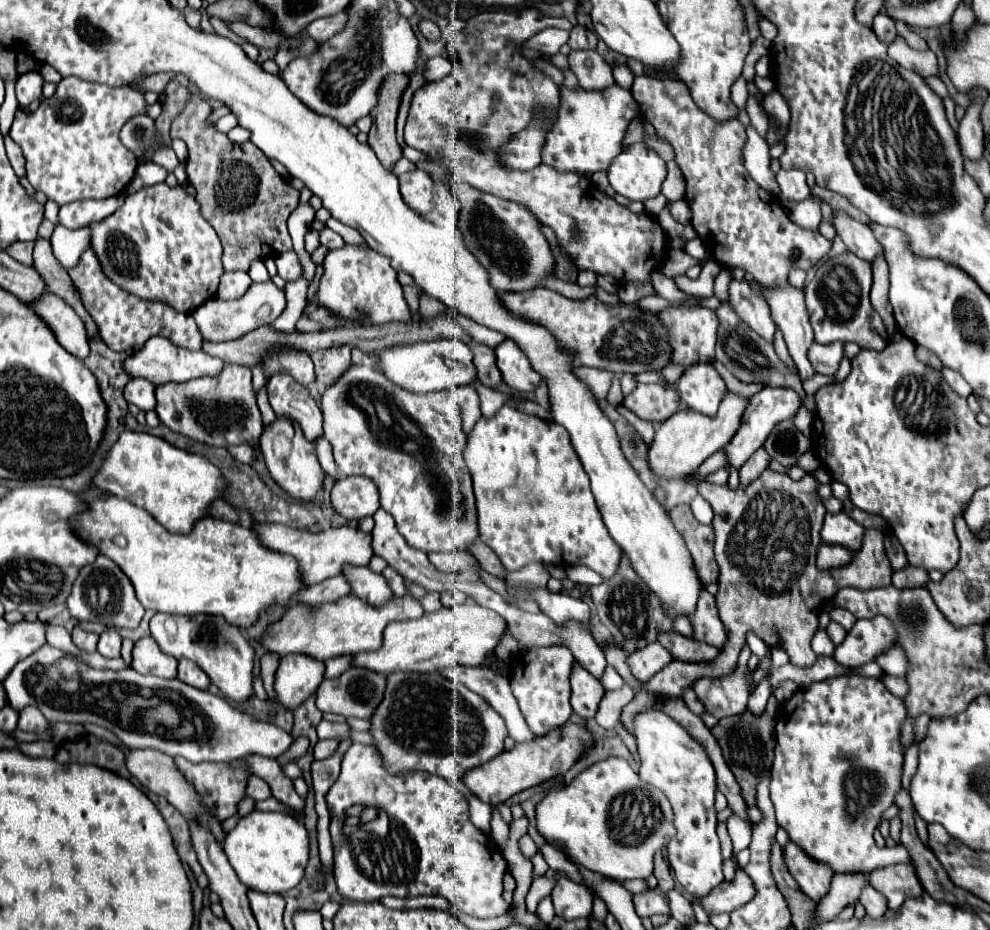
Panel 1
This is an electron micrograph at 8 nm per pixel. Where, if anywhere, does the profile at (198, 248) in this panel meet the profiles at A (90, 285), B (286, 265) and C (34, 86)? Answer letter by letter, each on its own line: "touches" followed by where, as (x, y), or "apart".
A: touches (128, 291)
B: apart
C: apart

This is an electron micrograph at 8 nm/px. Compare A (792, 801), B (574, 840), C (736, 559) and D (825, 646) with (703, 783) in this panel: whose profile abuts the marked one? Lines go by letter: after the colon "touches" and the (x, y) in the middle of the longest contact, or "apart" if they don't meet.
A: apart
B: touches (665, 800)
C: touches (641, 713)
D: apart

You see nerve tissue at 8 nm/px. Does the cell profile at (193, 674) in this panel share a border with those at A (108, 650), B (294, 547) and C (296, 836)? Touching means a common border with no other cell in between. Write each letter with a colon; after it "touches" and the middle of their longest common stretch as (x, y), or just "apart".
A: apart
B: apart
C: apart

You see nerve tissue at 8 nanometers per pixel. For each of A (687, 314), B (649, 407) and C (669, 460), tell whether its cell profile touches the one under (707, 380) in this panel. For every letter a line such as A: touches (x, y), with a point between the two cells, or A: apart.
A: touches (698, 362)
B: touches (679, 395)
C: touches (704, 413)

